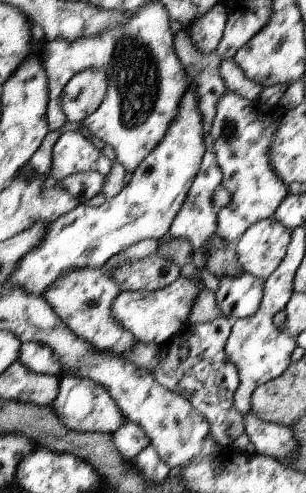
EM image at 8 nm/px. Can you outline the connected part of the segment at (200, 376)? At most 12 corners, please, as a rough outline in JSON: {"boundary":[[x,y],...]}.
{"boundary":[[233,318],[186,323],[153,377],[185,395],[219,449],[245,429],[225,355]]}

